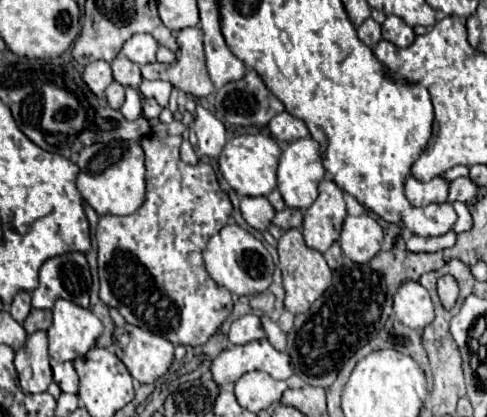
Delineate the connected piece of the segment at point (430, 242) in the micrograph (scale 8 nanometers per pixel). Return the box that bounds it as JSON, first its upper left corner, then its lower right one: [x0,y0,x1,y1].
[406,231,456,253]

